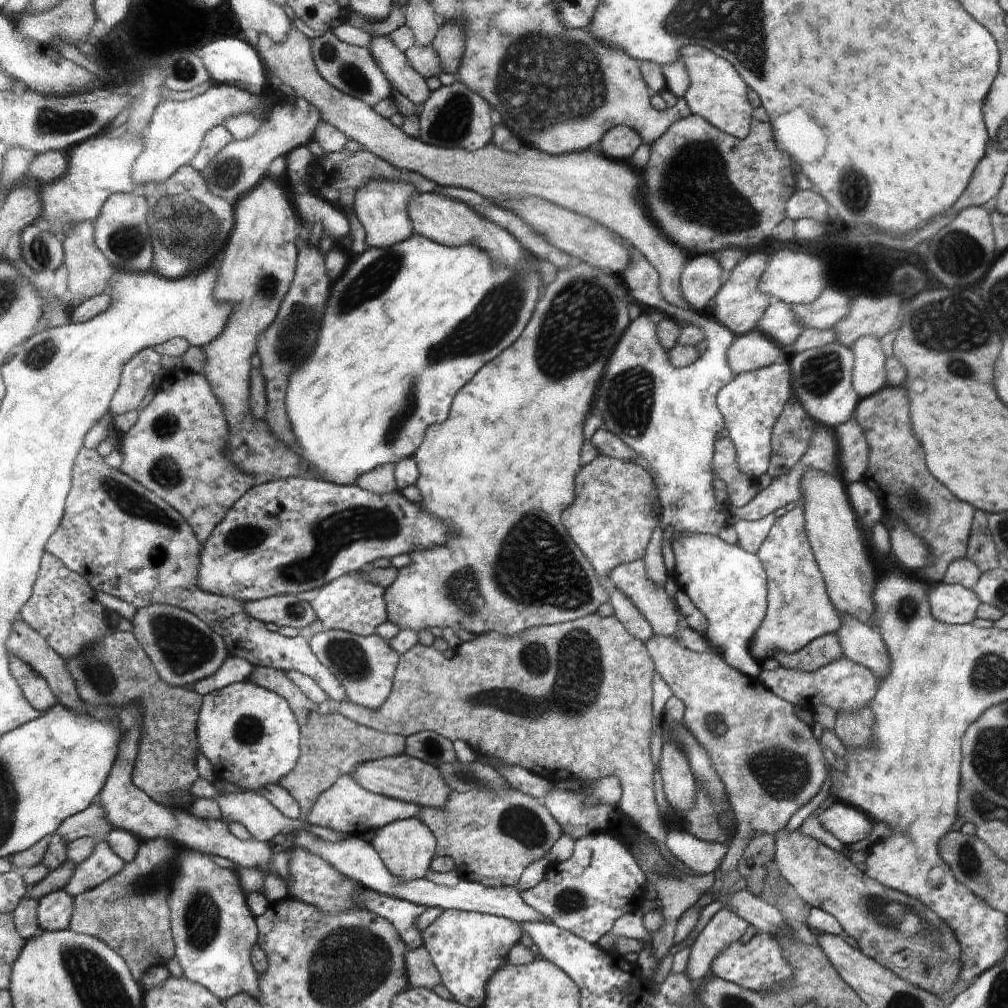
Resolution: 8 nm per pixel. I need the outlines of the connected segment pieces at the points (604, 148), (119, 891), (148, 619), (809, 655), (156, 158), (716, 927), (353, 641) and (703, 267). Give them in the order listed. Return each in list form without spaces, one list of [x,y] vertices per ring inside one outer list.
[[[618,125],[610,128],[597,150],[615,161],[628,162],[642,143],[640,135],[633,128]]]
[[[172,838],[141,840],[138,851],[127,855],[126,868],[120,874],[75,898],[71,929],[105,940],[125,957],[139,982],[151,968],[178,956],[170,904],[178,849]]]
[[[155,604],[141,608],[134,620],[133,631],[157,666],[160,676],[173,687],[195,685],[216,674],[231,655],[221,634],[198,615],[174,605]]]
[[[838,633],[820,635],[817,639],[806,644],[800,651],[787,653],[778,651],[773,656],[780,667],[798,669],[806,673],[817,671],[830,663],[844,658]]]
[[[218,84],[204,94],[188,100],[164,99],[156,109],[154,118],[146,132],[147,149],[138,157],[134,167],[134,178],[145,186],[152,181],[168,180],[183,166],[191,164],[198,156],[205,138],[217,126],[225,125],[228,118],[240,118],[240,114],[254,116],[260,124],[264,124],[271,117],[271,112],[284,104],[287,96],[278,92],[278,98],[263,90],[252,92],[237,85]]]
[[[730,907],[718,910],[691,943],[684,973],[695,983],[702,981],[710,974],[713,960],[718,958],[729,944],[738,942],[748,925],[749,922]]]
[[[329,629],[314,634],[309,644],[318,660],[340,679],[348,702],[377,711],[389,698],[400,655],[380,635],[363,637],[348,631]]]
[[[713,254],[690,256],[681,274],[681,291],[690,308],[709,310],[725,278],[725,270]]]

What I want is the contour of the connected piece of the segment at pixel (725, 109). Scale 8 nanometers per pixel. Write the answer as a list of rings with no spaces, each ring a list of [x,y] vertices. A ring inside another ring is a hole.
[[[696,44],[682,47],[679,58],[690,77],[690,86],[683,97],[692,114],[705,117],[710,124],[738,139],[746,138],[752,122],[752,106],[748,102],[748,86],[742,80],[741,73],[725,58]]]

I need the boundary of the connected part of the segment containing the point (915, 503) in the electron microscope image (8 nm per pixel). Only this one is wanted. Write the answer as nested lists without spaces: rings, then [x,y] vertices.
[[[902,386],[882,387],[874,394],[860,399],[854,419],[861,424],[869,443],[869,468],[864,474],[868,488],[882,504],[883,512],[897,514],[912,532],[922,537],[929,548],[931,565],[922,570],[926,583],[942,582],[952,562],[968,555],[970,524],[974,508],[960,502],[940,484],[924,464],[924,450],[916,440],[910,424],[910,400]]]

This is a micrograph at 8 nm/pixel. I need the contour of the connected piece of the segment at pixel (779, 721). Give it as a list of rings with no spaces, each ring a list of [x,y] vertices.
[[[656,634],[645,645],[656,662],[656,674],[666,681],[674,695],[683,700],[683,724],[712,757],[712,762],[728,792],[737,828],[728,844],[729,852],[721,864],[722,874],[726,875],[732,870],[737,870],[752,839],[760,835],[774,836],[782,832],[792,814],[818,794],[828,776],[824,750],[820,750],[821,744],[818,744],[810,728],[796,718],[792,703],[788,704],[788,701],[782,700],[777,693],[766,688],[758,677],[749,677],[735,669],[717,651],[697,653],[672,637]]]

